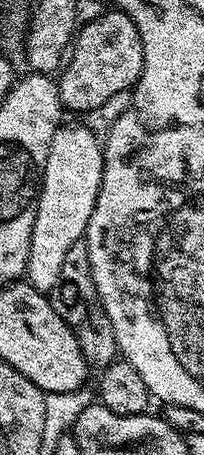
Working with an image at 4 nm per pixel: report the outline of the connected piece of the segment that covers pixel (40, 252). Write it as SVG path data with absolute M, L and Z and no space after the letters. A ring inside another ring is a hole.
M62 123L57 126L47 155L47 167L45 168L45 178L41 180L41 192L37 195L35 227L31 231L31 251L24 271L24 276L29 284L34 285L40 293L49 295L56 290L57 285L61 282L63 259L67 255L68 249L76 241L84 238L85 228L91 219L91 211L95 211L95 199L99 195L99 187L103 183L104 162L105 150L102 138L88 129L85 124Z

